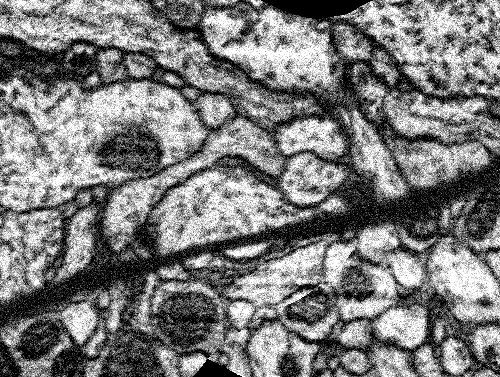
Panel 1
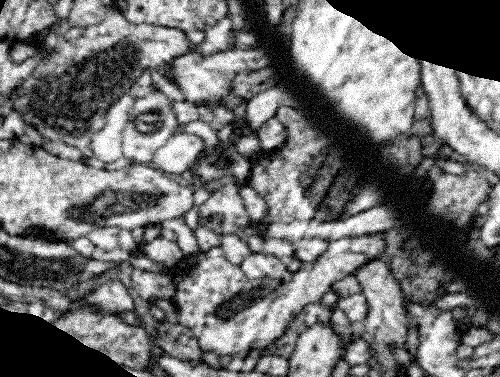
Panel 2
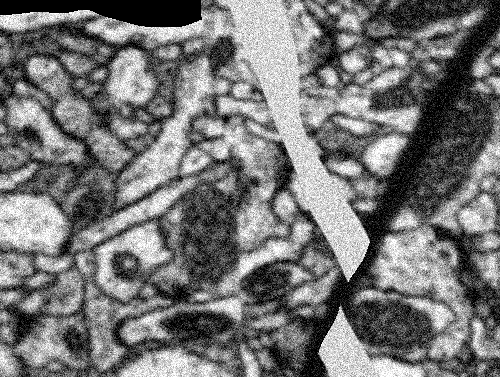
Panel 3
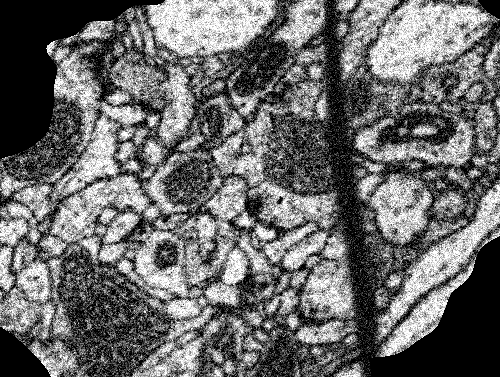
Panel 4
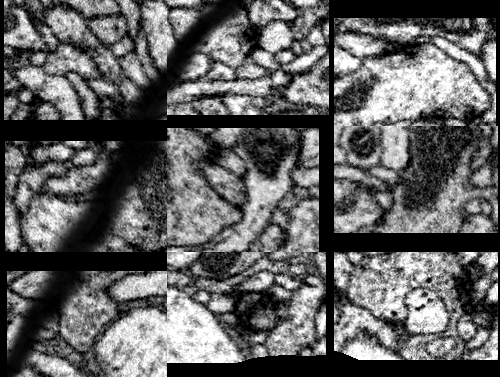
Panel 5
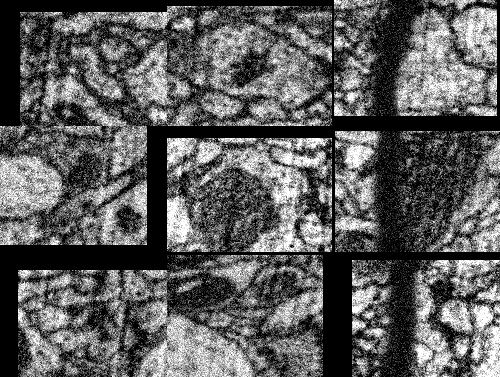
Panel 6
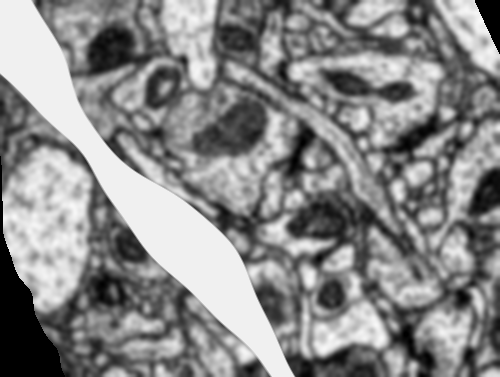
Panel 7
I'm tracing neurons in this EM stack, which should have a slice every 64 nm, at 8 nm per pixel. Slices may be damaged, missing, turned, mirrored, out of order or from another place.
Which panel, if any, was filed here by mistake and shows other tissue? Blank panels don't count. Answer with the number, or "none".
1

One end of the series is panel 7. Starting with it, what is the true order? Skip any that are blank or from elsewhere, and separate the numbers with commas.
7, 5, 2, 3, 6, 4

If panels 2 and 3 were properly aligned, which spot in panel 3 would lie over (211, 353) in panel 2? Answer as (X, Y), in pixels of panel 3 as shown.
(217, 3)

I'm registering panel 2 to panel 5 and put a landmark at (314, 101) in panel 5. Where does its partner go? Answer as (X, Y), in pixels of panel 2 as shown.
(164, 189)

